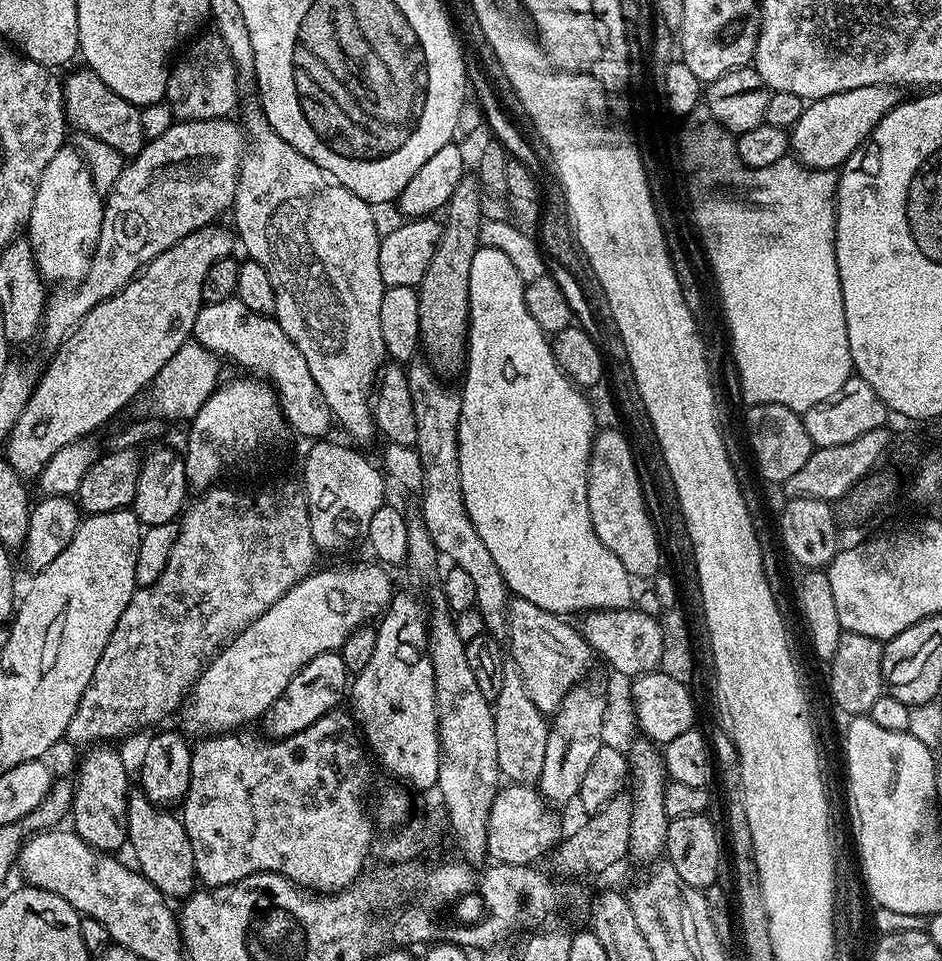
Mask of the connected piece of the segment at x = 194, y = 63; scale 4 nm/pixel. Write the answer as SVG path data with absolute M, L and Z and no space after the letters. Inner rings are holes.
M219 34L211 35L204 36L201 40L193 39L187 45L188 53L171 65L166 86L166 103L177 121L228 118L237 111L241 103L242 81L236 75L230 50L226 50L226 42L222 42Z

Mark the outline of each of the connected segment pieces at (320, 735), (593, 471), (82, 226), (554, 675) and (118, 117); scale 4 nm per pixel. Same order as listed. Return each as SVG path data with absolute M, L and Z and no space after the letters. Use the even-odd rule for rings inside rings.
M337 710L334 712L327 712L322 718L318 718L318 722L314 722L310 726L306 726L306 730L302 730L298 734L293 736L287 736L281 740L274 740L271 738L260 738L260 741L256 741L252 736L240 736L244 734L237 734L236 732L226 732L223 734L217 734L215 736L209 736L199 741L200 745L195 745L192 748L192 761L190 762L190 786L186 790L182 801L182 819L184 821L184 829L186 830L186 838L190 838L190 846L194 850L194 866L196 867L196 878L197 881L205 889L217 888L223 884L233 884L238 882L242 878L246 878L250 874L255 872L277 872L279 876L285 876L287 880L291 880L293 884L317 894L335 894L341 892L343 888L348 888L350 885L356 883L357 880L361 879L362 873L360 872L364 868L364 863L368 860L368 851L372 848L372 828L374 829L374 820L368 812L364 809L364 791L368 788L368 783L372 780L372 768L368 765L370 761L369 753L366 751L365 745L362 743L361 733L358 731L357 725L354 723L353 717L349 715L347 711Z
M616 428L597 431L593 439L592 461L588 463L588 505L594 530L602 546L606 546L606 550L610 550L610 554L614 554L614 558L626 566L629 576L652 578L661 571L662 540L660 536L656 537L657 525L645 500L636 466L636 452L629 437L624 437Z
M71 146L60 148L58 154L50 158L46 170L42 170L32 213L26 225L28 245L34 250L41 277L49 285L75 286L83 280L92 265L103 217L102 192L96 189L87 162Z
M519 598L508 601L508 652L519 668L531 701L545 714L558 711L565 697L587 677L590 658L594 656L583 633L564 620L567 619L557 613L534 606L534 602Z
M80 66L77 72L72 72L62 80L64 91L64 118L80 132L93 136L100 144L113 148L123 158L138 155L146 143L144 127L142 126L142 112L139 107L114 94L98 74L94 74L87 66Z

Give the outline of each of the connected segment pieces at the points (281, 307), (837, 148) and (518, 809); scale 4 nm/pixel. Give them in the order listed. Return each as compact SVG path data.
M259 99L247 100L238 112L246 147L240 160L236 197L230 209L230 217L236 223L235 235L239 243L240 240L244 243L247 259L256 260L258 266L266 270L266 278L270 278L270 286L274 286L274 319L286 330L286 338L302 350L302 358L306 358L306 366L310 366L310 375L318 382L326 406L330 406L333 421L339 427L341 424L354 439L368 440L377 435L372 402L386 360L381 325L385 287L378 270L382 232L376 229L373 205L346 190L346 186L326 174L322 166L314 166L310 158L298 154L298 150L270 126Z
M860 86L858 90L846 90L842 94L830 94L821 100L813 100L805 107L804 113L790 129L790 152L805 168L817 168L831 172L848 161L850 154L861 148L869 134L886 118L891 108L901 103L901 89L890 86Z
M501 787L489 812L487 859L510 866L535 865L543 852L551 848L553 851L562 839L560 820L551 810L549 802L535 787Z

